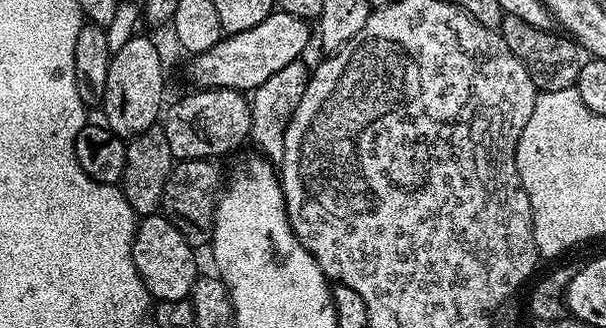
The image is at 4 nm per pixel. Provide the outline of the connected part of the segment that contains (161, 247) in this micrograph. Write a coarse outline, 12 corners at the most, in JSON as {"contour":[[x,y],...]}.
{"contour":[[163,213],[137,222],[132,256],[153,300],[191,296],[192,244]]}

